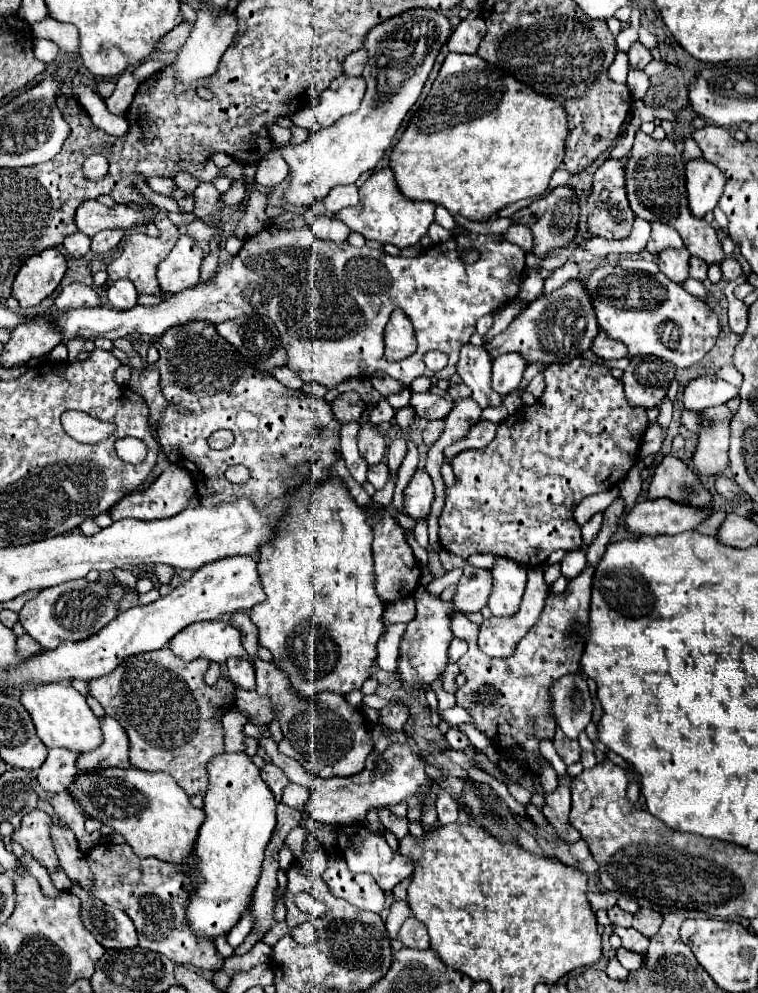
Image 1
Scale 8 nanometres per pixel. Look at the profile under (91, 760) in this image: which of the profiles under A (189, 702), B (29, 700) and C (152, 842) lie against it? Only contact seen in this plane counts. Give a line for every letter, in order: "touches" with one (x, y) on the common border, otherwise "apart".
A: touches (125, 732)
B: touches (101, 741)
C: touches (103, 768)

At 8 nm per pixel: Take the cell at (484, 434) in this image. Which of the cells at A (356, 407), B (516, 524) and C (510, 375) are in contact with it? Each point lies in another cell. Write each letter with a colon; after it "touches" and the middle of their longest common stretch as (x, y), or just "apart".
A: apart
B: touches (484, 446)
C: apart

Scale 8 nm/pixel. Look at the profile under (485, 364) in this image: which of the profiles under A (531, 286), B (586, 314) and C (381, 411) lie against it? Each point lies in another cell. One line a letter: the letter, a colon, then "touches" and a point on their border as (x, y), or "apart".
A: apart
B: touches (487, 352)
C: apart

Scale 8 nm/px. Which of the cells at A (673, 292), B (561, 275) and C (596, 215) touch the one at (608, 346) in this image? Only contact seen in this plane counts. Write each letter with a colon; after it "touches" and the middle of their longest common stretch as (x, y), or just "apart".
A: touches (616, 339)
B: apart
C: apart

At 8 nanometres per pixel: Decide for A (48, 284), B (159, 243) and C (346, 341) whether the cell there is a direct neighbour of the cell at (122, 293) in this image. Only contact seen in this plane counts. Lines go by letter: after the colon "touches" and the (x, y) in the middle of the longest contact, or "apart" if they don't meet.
A: apart
B: touches (124, 278)
C: touches (123, 310)

